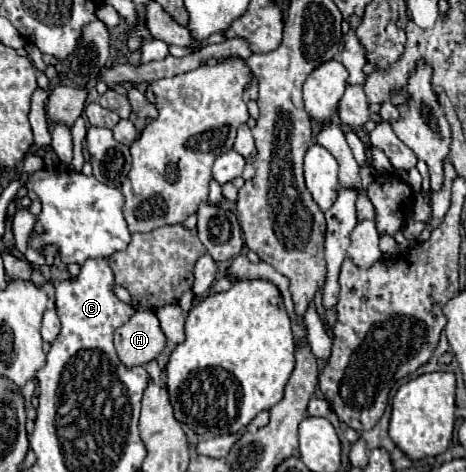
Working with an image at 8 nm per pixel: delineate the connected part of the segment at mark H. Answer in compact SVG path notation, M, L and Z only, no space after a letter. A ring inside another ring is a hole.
M136 312L114 332L114 348L124 366L144 366L154 360L166 344L166 336L154 312Z

